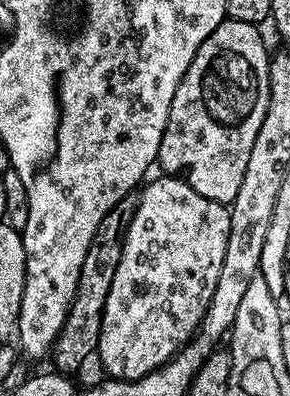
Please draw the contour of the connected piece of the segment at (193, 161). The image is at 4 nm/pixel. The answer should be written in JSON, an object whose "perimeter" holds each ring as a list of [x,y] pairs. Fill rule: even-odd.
{"perimeter":[[[225,18],[223,23],[202,41],[190,69],[182,77],[170,105],[170,117],[162,133],[162,145],[156,154],[161,172],[183,177],[202,197],[210,201],[230,205],[238,197],[246,165],[250,162],[250,149],[254,149],[254,137],[262,129],[266,109],[270,101],[270,51],[264,48],[264,39],[250,23]]]}

